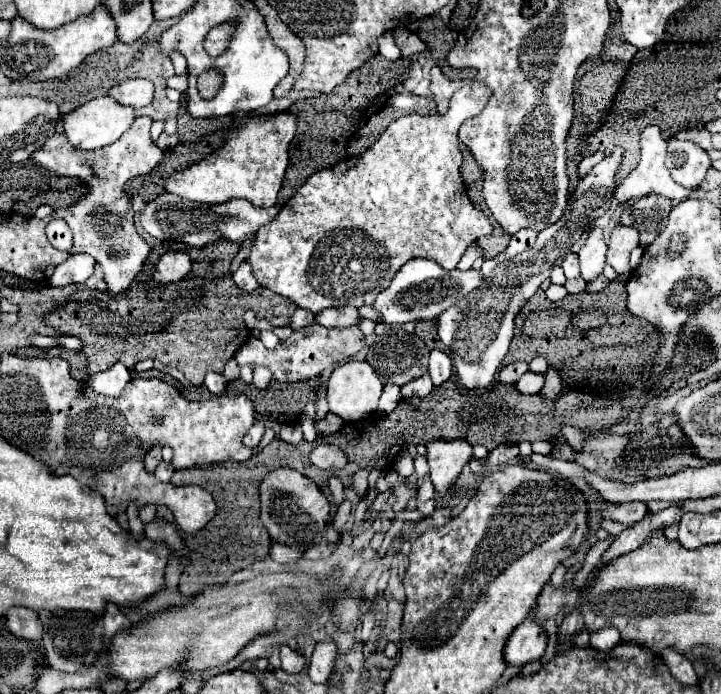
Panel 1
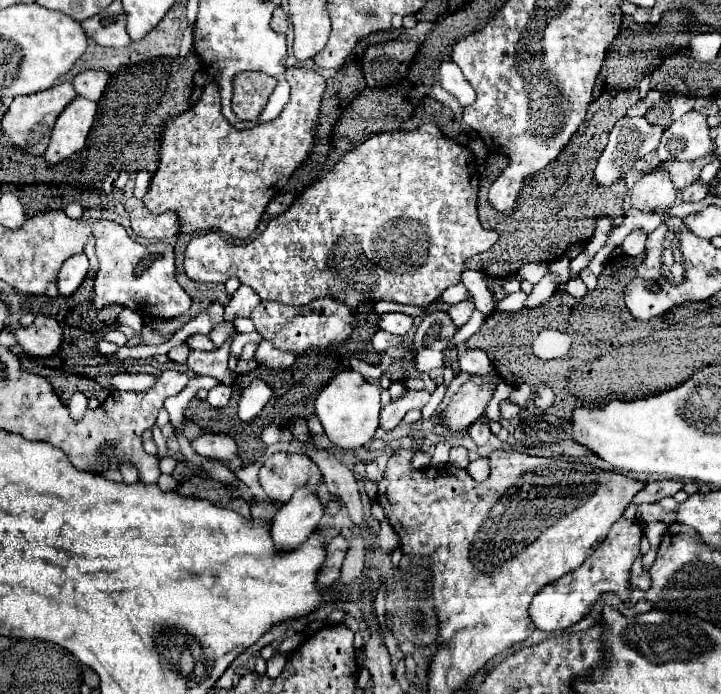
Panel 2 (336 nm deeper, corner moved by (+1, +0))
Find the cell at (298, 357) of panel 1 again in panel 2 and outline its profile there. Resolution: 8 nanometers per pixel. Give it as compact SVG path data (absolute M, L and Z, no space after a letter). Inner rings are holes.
M316 298L300 308L280 302L260 302L260 306L252 312L250 320L256 326L256 332L260 332L262 338L270 340L274 346L292 352L306 352L310 348L328 348L346 340L356 324L354 312L356 310L344 306L344 302L336 302L336 298Z

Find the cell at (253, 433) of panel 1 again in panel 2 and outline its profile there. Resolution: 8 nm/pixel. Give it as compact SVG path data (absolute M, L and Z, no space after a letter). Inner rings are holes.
M202 434L200 438L190 442L192 450L204 458L222 458L228 462L228 468L232 472L240 470L242 462L236 450L236 442L230 436L222 434Z

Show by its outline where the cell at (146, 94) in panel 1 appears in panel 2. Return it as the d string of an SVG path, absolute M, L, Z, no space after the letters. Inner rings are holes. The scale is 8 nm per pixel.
M84 70L72 78L76 92L88 100L98 100L108 84L108 72L104 70Z

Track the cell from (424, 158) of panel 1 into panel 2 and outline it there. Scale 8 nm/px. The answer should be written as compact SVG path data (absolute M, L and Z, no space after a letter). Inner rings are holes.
M428 122L416 130L392 130L392 132L382 132L376 134L372 138L368 138L366 142L358 144L356 148L352 148L350 152L346 152L336 166L326 172L318 182L310 184L294 202L292 206L274 216L266 230L252 242L248 244L234 244L234 242L226 242L222 240L220 234L216 232L206 232L202 236L196 236L190 240L188 248L186 248L186 258L184 258L184 272L188 274L188 278L198 280L198 282L226 282L228 278L236 276L240 280L240 284L250 286L260 300L276 300L282 302L286 306L306 306L308 302L312 302L314 298L322 298L322 296L330 296L336 300L342 300L348 306L358 306L360 302L372 300L388 300L388 302L400 302L400 304L416 304L416 306L428 306L434 300L440 298L440 294L448 288L460 282L462 270L464 270L464 262L474 256L474 254L482 254L486 250L490 250L496 242L498 242L498 234L494 230L484 230L482 224L478 222L477 214L477 196L479 192L479 174L476 172L476 162L472 160L472 152L454 142L448 140L440 134L438 126L434 122Z

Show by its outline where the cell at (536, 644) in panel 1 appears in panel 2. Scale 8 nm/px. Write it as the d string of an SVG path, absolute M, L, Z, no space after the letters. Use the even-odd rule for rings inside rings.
M620 518L596 548L596 552L584 560L582 566L568 572L556 582L544 586L530 604L530 618L538 630L562 632L580 622L590 608L602 598L602 594L616 594L622 602L630 600L630 568L640 554L640 540L644 536L644 524L640 520Z

